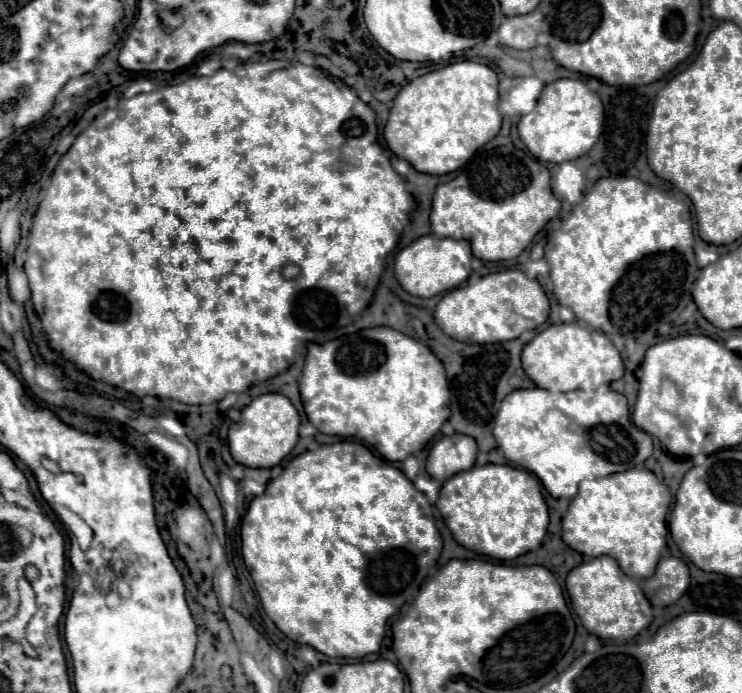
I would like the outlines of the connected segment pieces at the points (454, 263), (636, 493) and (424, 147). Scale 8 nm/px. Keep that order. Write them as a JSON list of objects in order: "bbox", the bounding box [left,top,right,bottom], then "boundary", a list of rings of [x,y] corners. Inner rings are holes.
[{"bbox":[395,235,473,297],"boundary":[[[423,235],[397,253],[395,277],[407,293],[415,297],[435,297],[467,281],[471,273],[471,259],[473,255],[471,255],[469,241],[459,241],[451,237],[439,239],[435,235]]]},{"bbox":[563,469,671,577],"boundary":[[[629,469],[623,473],[613,473],[601,479],[589,479],[579,485],[579,493],[575,499],[569,503],[569,509],[563,517],[563,541],[587,555],[587,557],[597,557],[597,555],[613,555],[617,559],[619,567],[629,575],[629,577],[649,577],[653,575],[661,551],[665,547],[665,537],[667,537],[667,511],[671,505],[671,493],[665,483],[661,483],[649,469]]]},{"bbox":[383,61,501,175],"boundary":[[[457,61],[449,63],[437,71],[431,71],[427,75],[421,75],[413,81],[409,81],[393,99],[393,107],[387,119],[387,125],[383,129],[383,137],[389,145],[389,149],[407,159],[419,173],[429,175],[445,175],[459,167],[463,167],[473,153],[489,143],[501,129],[501,113],[497,109],[499,105],[499,93],[497,93],[497,73],[481,63],[475,61]]]}]

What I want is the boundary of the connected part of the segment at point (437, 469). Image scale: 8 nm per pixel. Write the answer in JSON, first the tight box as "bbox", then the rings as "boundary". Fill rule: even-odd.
{"bbox":[425,433,477,481],"boundary":[[[455,433],[451,437],[443,435],[431,445],[425,469],[433,479],[445,481],[459,471],[471,469],[475,465],[475,455],[477,443],[473,437],[461,433]]]}

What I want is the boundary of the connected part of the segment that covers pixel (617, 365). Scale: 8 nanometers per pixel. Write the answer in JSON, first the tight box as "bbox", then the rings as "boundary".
{"bbox":[521,323,623,391],"boundary":[[[559,323],[549,325],[545,331],[537,333],[521,353],[523,371],[541,389],[549,391],[573,391],[573,389],[597,389],[609,385],[623,377],[623,359],[611,339],[585,327],[581,323]]]}

